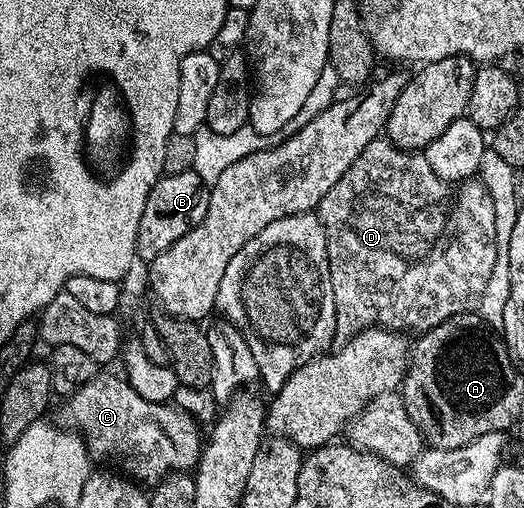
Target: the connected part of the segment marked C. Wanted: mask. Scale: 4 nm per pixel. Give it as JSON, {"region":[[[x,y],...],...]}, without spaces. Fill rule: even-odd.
{"region":[[[111,371],[100,372],[93,379],[89,379],[89,383],[85,383],[76,393],[70,394],[66,398],[67,405],[59,409],[58,420],[66,423],[83,438],[92,462],[104,461],[107,464],[104,466],[147,487],[158,485],[169,471],[194,470],[199,464],[205,444],[204,438],[199,438],[198,423],[185,410],[178,409],[175,403],[141,399],[141,395],[137,395],[137,391],[133,391],[133,387],[122,376],[114,377],[107,372]]]}

